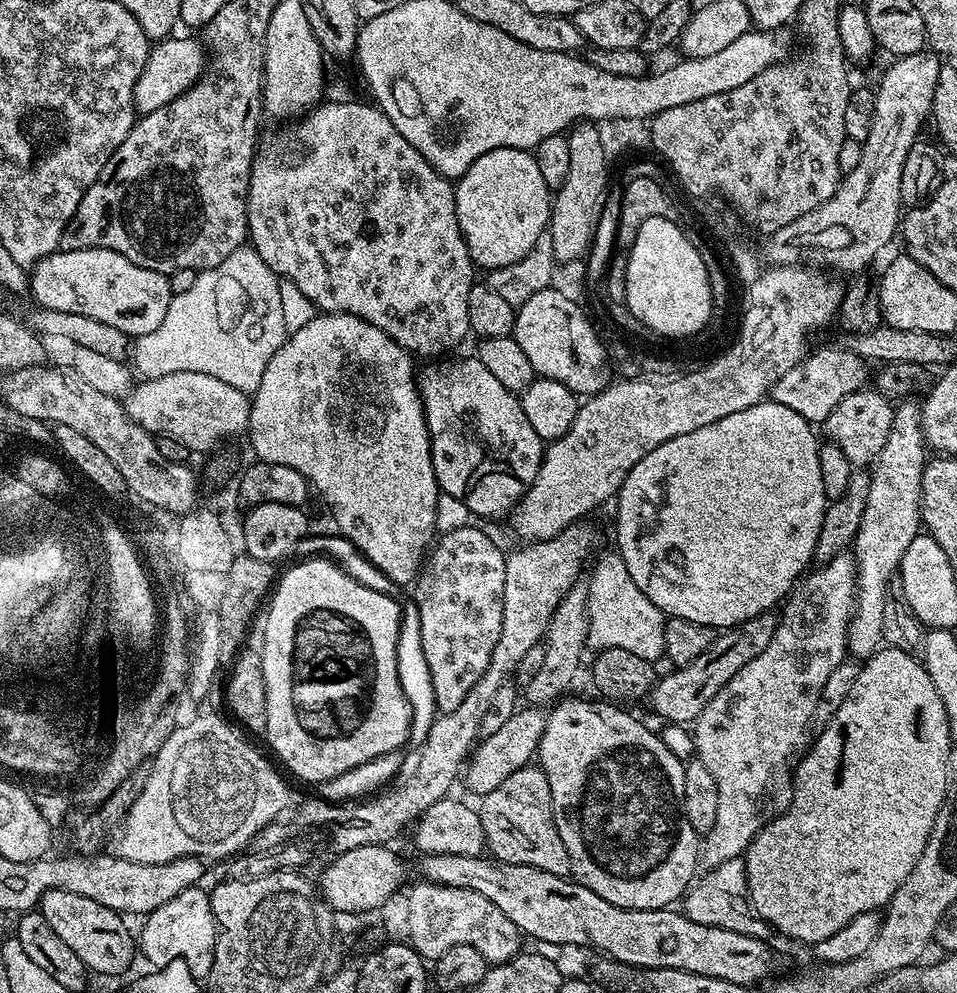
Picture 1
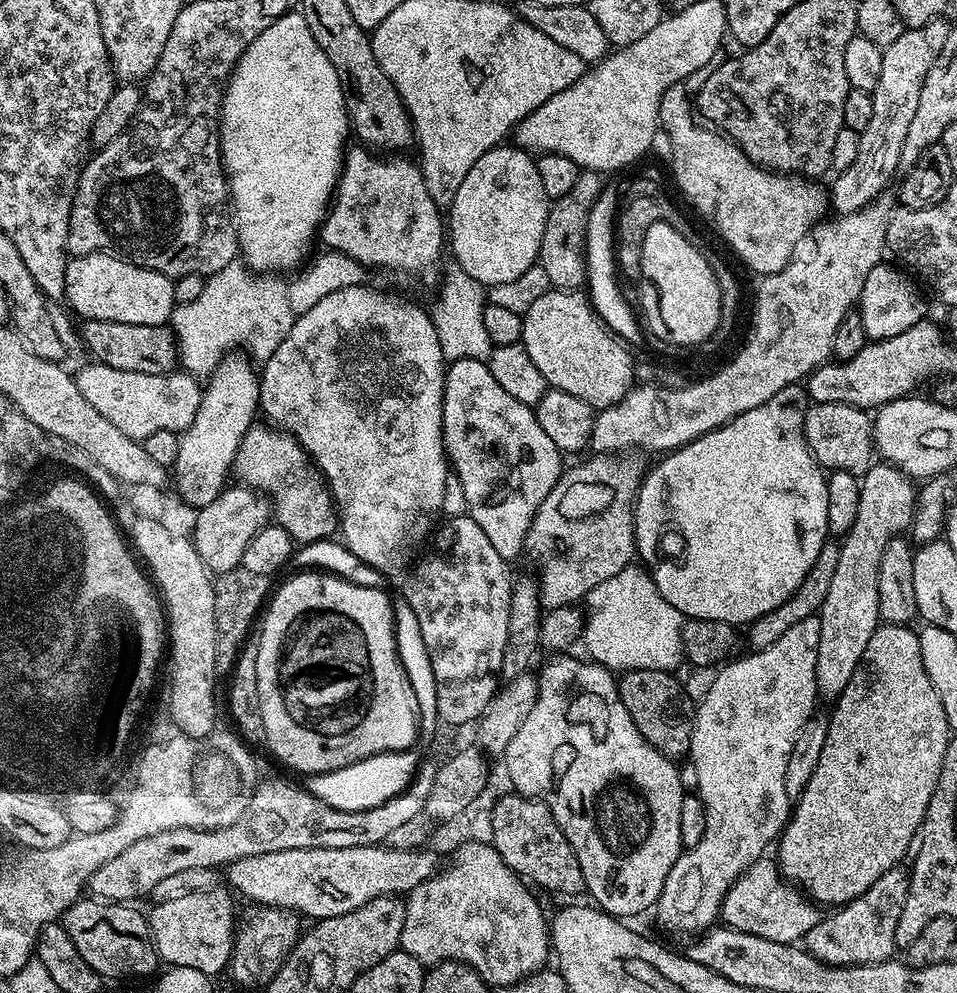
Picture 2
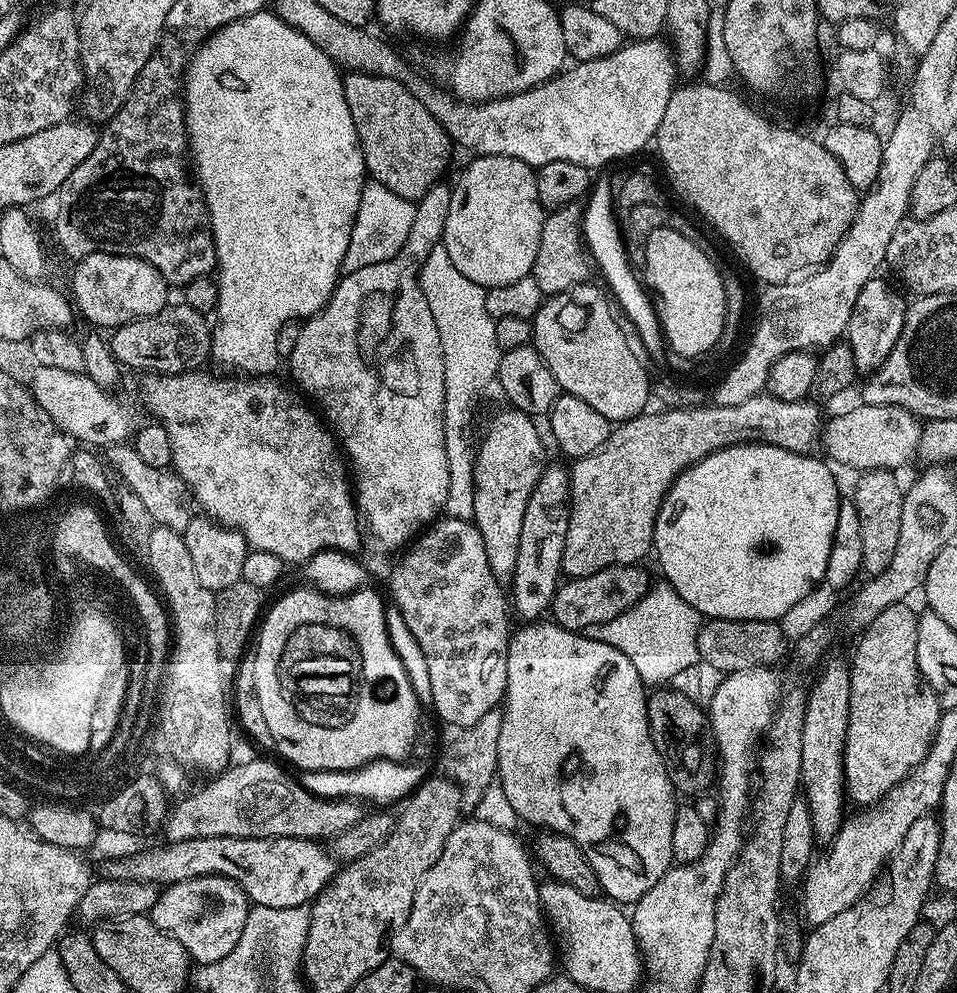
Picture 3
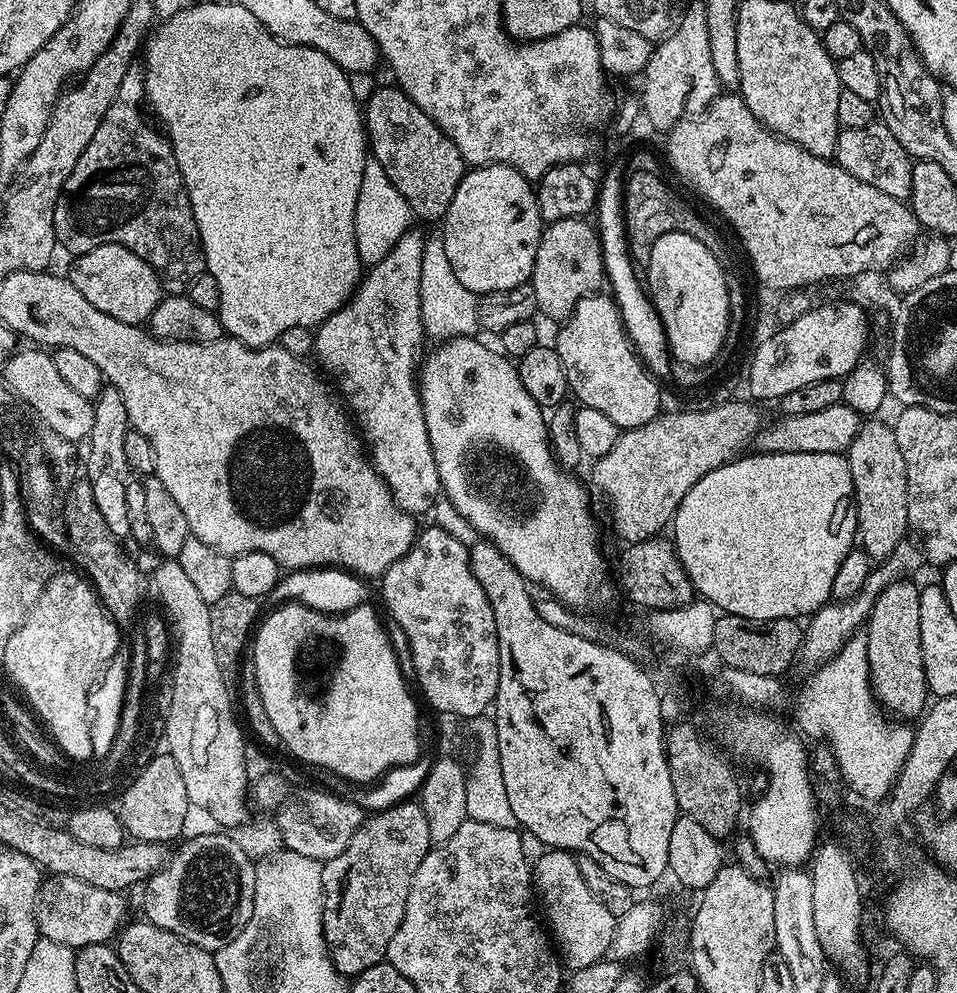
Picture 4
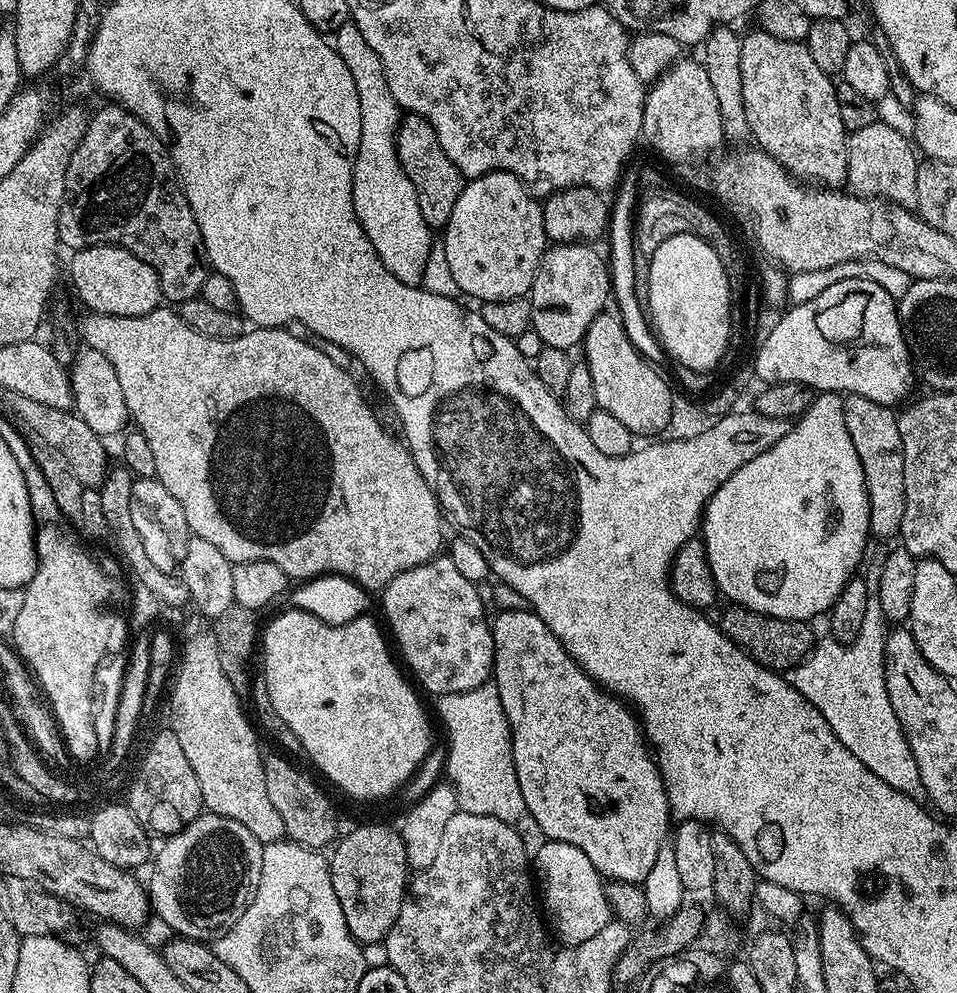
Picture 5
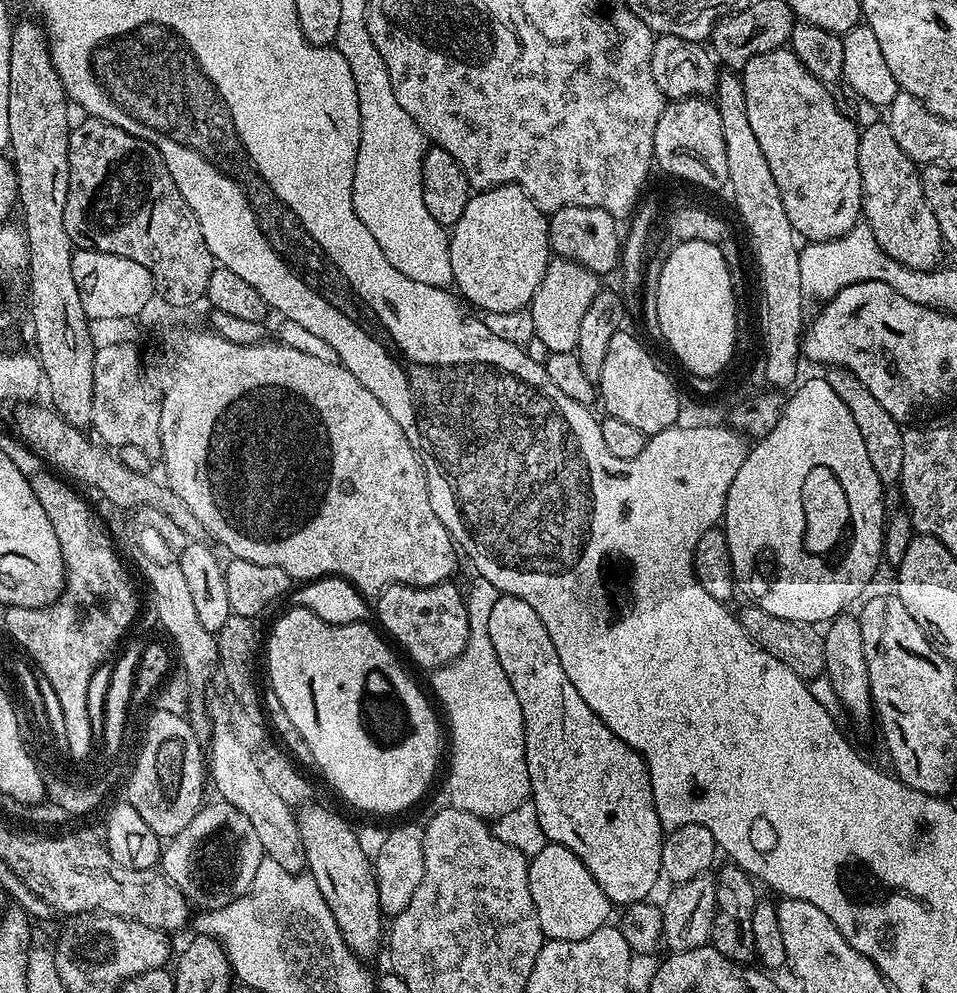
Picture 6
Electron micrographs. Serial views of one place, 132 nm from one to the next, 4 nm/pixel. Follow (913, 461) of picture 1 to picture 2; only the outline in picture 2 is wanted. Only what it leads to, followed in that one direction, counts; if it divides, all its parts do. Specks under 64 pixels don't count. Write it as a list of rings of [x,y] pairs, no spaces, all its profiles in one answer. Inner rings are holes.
[[[887,462],[873,463],[868,473],[859,477],[859,481],[858,514],[854,517],[854,526],[850,526],[848,533],[839,541],[838,566],[834,570],[834,579],[830,581],[826,602],[822,602],[818,613],[820,633],[816,663],[816,691],[823,699],[825,696],[828,702],[835,701],[836,697],[842,694],[842,690],[846,690],[846,682],[850,682],[866,650],[866,645],[870,642],[870,634],[874,634],[874,630],[882,623],[878,610],[878,562],[882,562],[882,550],[886,550],[891,540],[911,529],[918,491],[917,485],[905,472],[898,471],[893,464]]]

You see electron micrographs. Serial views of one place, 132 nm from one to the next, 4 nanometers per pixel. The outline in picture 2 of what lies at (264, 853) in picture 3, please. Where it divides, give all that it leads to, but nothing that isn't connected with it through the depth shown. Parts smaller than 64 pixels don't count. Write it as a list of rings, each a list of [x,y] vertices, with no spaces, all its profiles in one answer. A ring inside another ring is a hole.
[[[375,844],[374,846],[346,846],[345,848],[307,848],[306,850],[274,850],[270,854],[254,854],[250,858],[238,858],[233,864],[227,865],[226,880],[232,883],[246,899],[252,900],[253,905],[263,906],[266,908],[289,908],[292,912],[303,914],[305,917],[312,916],[313,921],[325,920],[326,918],[334,918],[338,914],[350,914],[350,910],[358,910],[362,906],[366,906],[366,902],[370,902],[374,898],[382,898],[383,896],[400,896],[413,892],[422,882],[426,882],[438,871],[438,863],[436,864],[436,856],[429,850],[417,850],[415,852],[407,852],[406,850],[394,850],[387,846]]]

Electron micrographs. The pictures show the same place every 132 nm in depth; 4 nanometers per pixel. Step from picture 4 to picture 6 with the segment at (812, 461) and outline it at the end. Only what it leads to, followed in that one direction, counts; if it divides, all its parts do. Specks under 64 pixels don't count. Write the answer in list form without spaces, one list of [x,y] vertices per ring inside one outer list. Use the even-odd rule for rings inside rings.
[[[827,378],[808,380],[804,385],[802,384],[791,393],[792,397],[790,395],[787,397],[782,418],[778,418],[778,426],[774,426],[770,434],[766,434],[749,447],[748,456],[742,462],[742,470],[738,470],[738,474],[734,474],[734,482],[730,482],[722,527],[726,534],[726,542],[730,546],[732,576],[736,580],[739,595],[744,595],[748,599],[745,601],[761,608],[766,614],[774,614],[774,618],[786,618],[794,622],[820,626],[833,620],[835,616],[847,613],[851,609],[848,607],[856,599],[859,601],[865,595],[863,592],[867,590],[868,583],[875,578],[876,571],[879,570],[880,564],[882,565],[886,523],[886,511],[884,512],[886,485],[878,478],[874,466],[870,466],[870,457],[866,454],[866,445],[862,443],[862,434],[858,434],[858,426],[854,422],[854,417],[850,415],[850,410],[846,410],[846,402],[842,402],[842,398],[834,394],[834,386],[830,386]]]

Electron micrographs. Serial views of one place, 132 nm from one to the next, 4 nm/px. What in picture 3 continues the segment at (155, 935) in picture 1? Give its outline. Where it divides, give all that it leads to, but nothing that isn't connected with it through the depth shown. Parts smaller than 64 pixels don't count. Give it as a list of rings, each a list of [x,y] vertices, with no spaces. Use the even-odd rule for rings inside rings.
[[[198,876],[169,884],[159,893],[150,911],[150,919],[158,930],[178,938],[189,957],[200,966],[226,958],[238,938],[242,938],[242,926],[246,926],[250,901],[248,895],[225,876]]]

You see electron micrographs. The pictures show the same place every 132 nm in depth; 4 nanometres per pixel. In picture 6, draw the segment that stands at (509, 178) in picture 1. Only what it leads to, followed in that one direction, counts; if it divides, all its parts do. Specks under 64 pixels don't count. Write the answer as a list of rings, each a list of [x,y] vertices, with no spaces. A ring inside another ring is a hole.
[[[502,184],[498,188],[485,188],[469,195],[466,202],[466,210],[462,210],[462,218],[453,224],[448,238],[448,249],[450,250],[450,270],[452,271],[452,284],[455,291],[473,309],[481,313],[486,312],[505,312],[506,310],[518,310],[519,308],[528,308],[534,298],[534,290],[538,290],[538,282],[542,282],[542,274],[546,274],[546,266],[550,259],[550,249],[548,247],[548,216],[534,206],[532,199],[525,194],[517,184]]]

